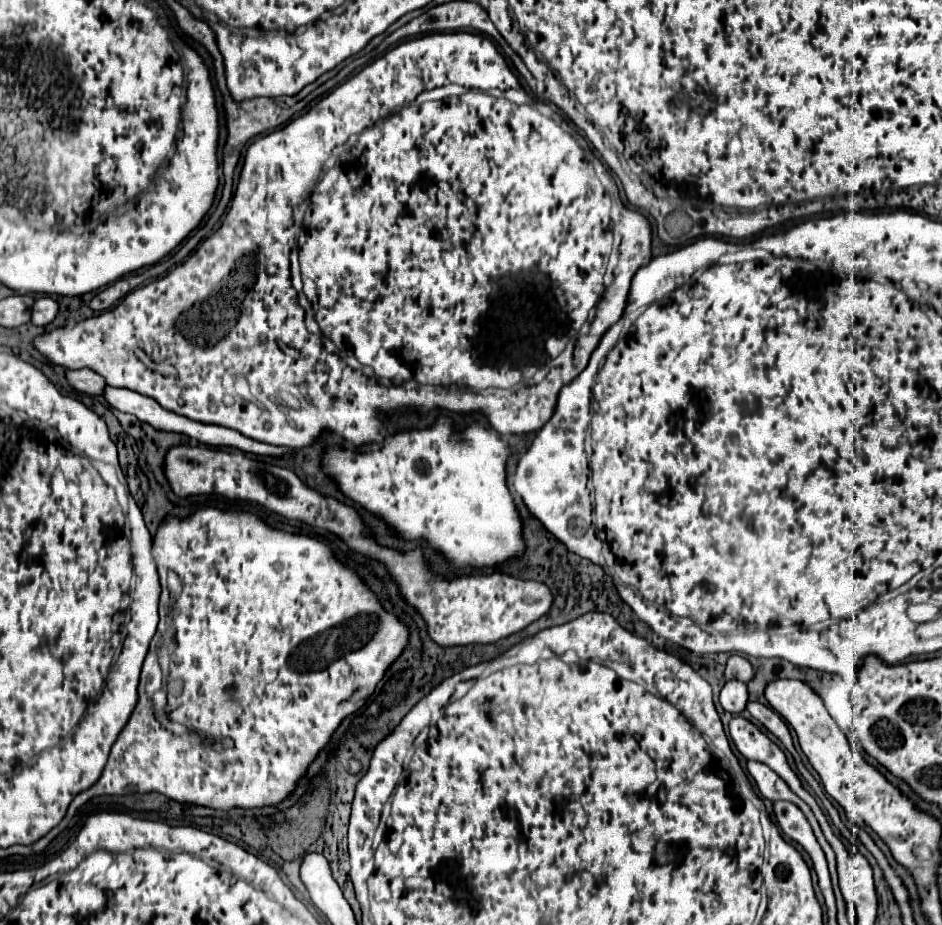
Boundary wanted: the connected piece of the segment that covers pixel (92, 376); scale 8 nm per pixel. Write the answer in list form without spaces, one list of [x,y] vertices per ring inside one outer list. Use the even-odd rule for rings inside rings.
[[[68,370],[66,378],[80,392],[86,392],[90,396],[102,396],[104,394],[106,380],[92,370]]]

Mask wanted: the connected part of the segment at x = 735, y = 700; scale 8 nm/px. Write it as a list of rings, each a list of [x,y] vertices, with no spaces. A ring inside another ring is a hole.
[[[730,680],[724,684],[722,692],[720,692],[720,704],[726,712],[732,714],[740,714],[746,704],[748,704],[748,692],[746,692],[746,684]]]

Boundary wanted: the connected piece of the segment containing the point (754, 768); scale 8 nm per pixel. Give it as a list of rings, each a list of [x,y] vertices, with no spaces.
[[[748,762],[748,772],[750,772],[750,776],[754,778],[754,782],[756,782],[756,786],[758,786],[758,790],[760,790],[760,794],[762,794],[764,798],[768,798],[770,802],[776,802],[776,800],[792,802],[792,804],[796,804],[796,806],[804,812],[804,816],[808,818],[808,822],[810,822],[810,826],[812,826],[812,830],[814,830],[814,836],[816,836],[818,844],[822,846],[822,850],[824,850],[824,854],[826,854],[828,868],[830,868],[830,876],[832,876],[832,882],[834,882],[834,886],[836,886],[836,884],[838,884],[838,882],[836,882],[838,876],[836,876],[834,852],[832,852],[830,844],[826,842],[826,838],[824,838],[824,834],[822,834],[822,830],[820,830],[820,826],[818,826],[818,822],[816,822],[812,810],[808,808],[808,804],[802,802],[798,796],[794,796],[794,792],[790,792],[790,788],[786,788],[786,784],[782,784],[782,780],[778,780],[778,776],[774,776],[774,772],[770,772],[770,768],[766,768],[766,764]]]

